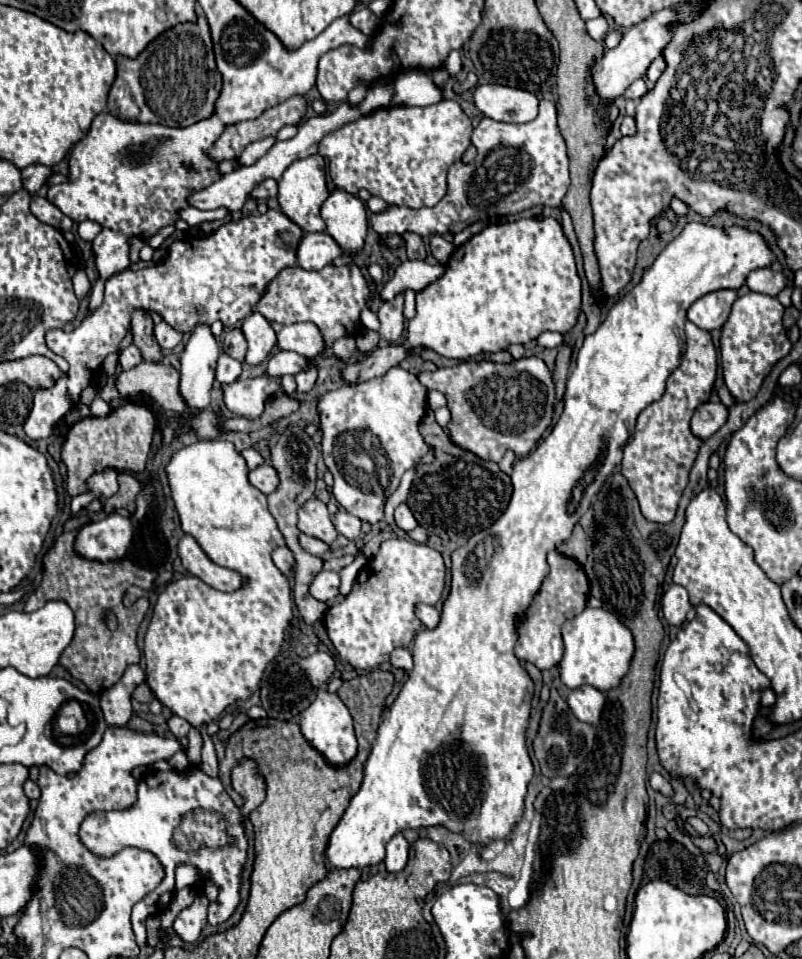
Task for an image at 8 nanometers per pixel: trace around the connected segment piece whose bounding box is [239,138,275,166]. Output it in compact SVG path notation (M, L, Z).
M263 138L263 140L257 140L257 142L249 144L249 146L245 148L245 152L241 154L239 164L241 164L241 166L249 166L249 164L257 162L273 144L275 144L275 138Z

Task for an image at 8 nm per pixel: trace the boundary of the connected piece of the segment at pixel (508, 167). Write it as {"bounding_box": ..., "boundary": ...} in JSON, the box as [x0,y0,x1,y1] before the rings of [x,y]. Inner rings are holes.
{"bounding_box":[371,100,569,236],"boundary":[[[549,100],[539,102],[539,114],[527,124],[503,124],[483,118],[471,136],[477,146],[475,168],[453,164],[447,174],[447,194],[431,208],[387,206],[379,214],[371,214],[371,226],[377,234],[403,234],[417,232],[421,236],[455,234],[469,224],[485,218],[513,216],[535,206],[559,208],[569,188],[569,160],[565,140],[557,128],[555,104]]]}

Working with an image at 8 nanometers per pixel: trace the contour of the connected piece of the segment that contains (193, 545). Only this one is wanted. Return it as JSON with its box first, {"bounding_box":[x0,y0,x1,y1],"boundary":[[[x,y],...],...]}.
{"bounding_box":[179,536,247,592],"boundary":[[[183,536],[179,542],[179,556],[183,566],[209,586],[223,590],[223,592],[235,592],[247,584],[247,578],[239,574],[237,570],[229,570],[225,566],[215,564],[203,548],[197,544],[193,536]]]}

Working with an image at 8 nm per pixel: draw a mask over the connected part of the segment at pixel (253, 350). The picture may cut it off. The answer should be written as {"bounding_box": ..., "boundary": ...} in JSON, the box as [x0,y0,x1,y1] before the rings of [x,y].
{"bounding_box":[241,312,277,366],"boundary":[[[253,312],[243,320],[241,330],[243,330],[243,334],[245,334],[247,342],[249,342],[245,362],[251,364],[251,366],[257,366],[257,364],[265,362],[267,356],[271,354],[273,346],[277,344],[275,330],[267,322],[267,318],[263,314],[259,314],[259,312]]]}

